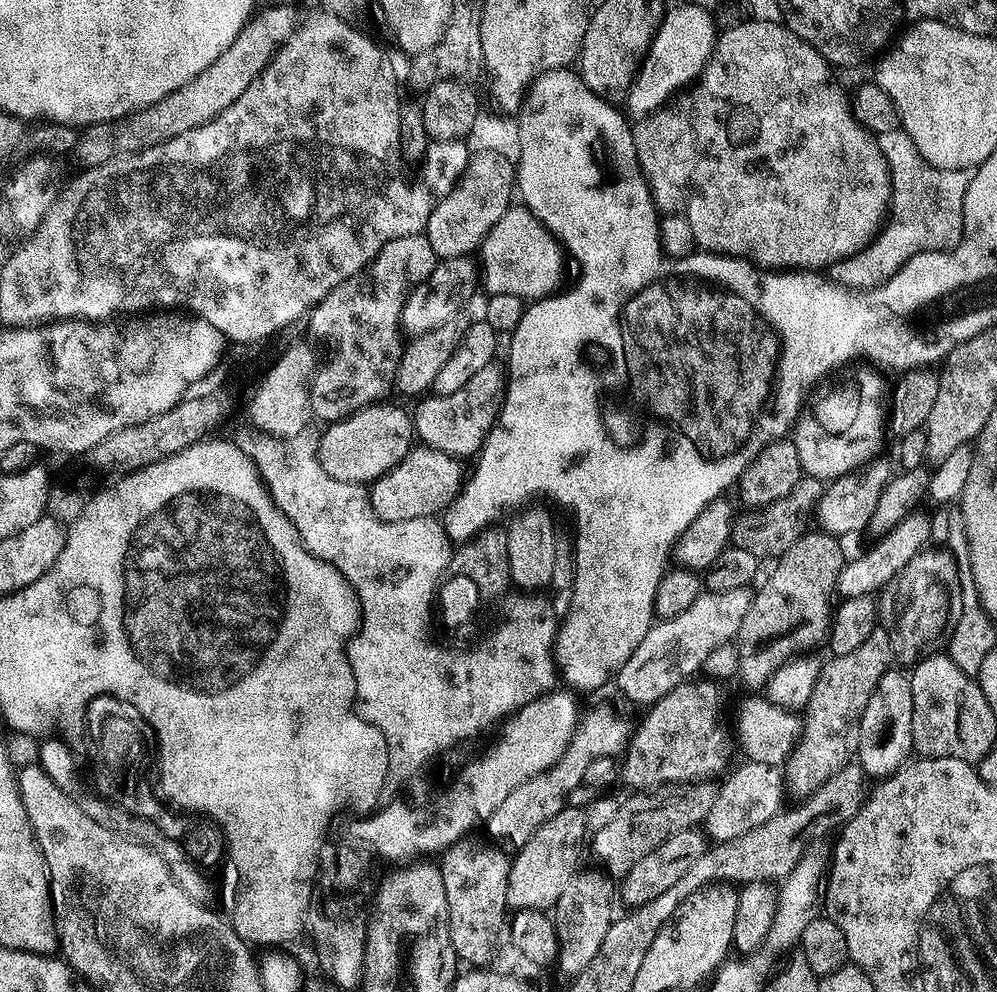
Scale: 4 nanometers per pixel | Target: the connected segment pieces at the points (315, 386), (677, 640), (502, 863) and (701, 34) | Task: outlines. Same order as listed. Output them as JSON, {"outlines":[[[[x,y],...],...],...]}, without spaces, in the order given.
{"outlines":[[[[427,235],[394,238],[380,251],[372,263],[360,273],[342,282],[322,302],[312,309],[307,317],[308,332],[325,348],[328,353],[324,361],[315,365],[312,383],[308,385],[313,417],[318,421],[331,422],[341,420],[367,404],[379,404],[393,395],[396,383],[396,371],[402,351],[402,333],[400,315],[409,292],[418,284],[423,284],[428,275],[434,271],[438,258],[434,254],[434,246],[430,246]]],[[[748,588],[709,592],[704,590],[697,601],[682,614],[668,619],[657,619],[652,629],[638,642],[638,650],[614,677],[614,684],[632,704],[651,706],[657,704],[674,686],[691,680],[703,669],[706,658],[718,650],[718,646],[735,641],[740,635],[742,618],[750,610],[753,593]]],[[[457,842],[443,853],[444,864],[439,870],[444,875],[450,942],[456,951],[457,961],[476,970],[484,970],[496,960],[500,943],[506,940],[506,913],[510,908],[508,899],[509,859],[498,852],[482,848],[463,848]]],[[[691,2],[681,8],[672,8],[662,16],[656,35],[652,38],[652,45],[644,55],[640,71],[636,73],[628,91],[626,112],[633,121],[636,119],[636,122],[643,122],[653,112],[661,111],[679,88],[687,89],[703,73],[718,39],[718,27],[712,21],[712,15],[709,9]]]]}

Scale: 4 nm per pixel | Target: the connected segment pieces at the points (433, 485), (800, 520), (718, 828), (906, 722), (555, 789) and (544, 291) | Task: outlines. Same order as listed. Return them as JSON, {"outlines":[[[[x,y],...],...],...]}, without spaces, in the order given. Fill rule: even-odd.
{"outlines":[[[[413,446],[406,458],[398,462],[398,466],[372,481],[367,493],[372,513],[387,524],[406,522],[410,518],[423,516],[439,517],[447,513],[462,487],[460,464],[461,461],[457,457],[442,454],[442,450]]],[[[805,475],[786,498],[769,505],[759,514],[748,514],[745,520],[737,519],[732,530],[732,544],[742,550],[750,550],[750,554],[761,558],[778,558],[783,552],[790,550],[790,546],[794,546],[800,536],[809,531],[811,524],[808,523],[811,520],[813,523],[814,513],[825,493],[825,481],[817,476]]],[[[744,762],[744,765],[733,767],[723,777],[722,783],[716,788],[714,806],[710,806],[710,814],[706,821],[707,833],[713,841],[729,840],[738,838],[738,834],[746,834],[746,830],[754,830],[754,826],[762,826],[762,822],[770,822],[785,807],[784,804],[784,776],[781,769],[774,764],[754,764]]],[[[893,666],[886,674],[882,674],[882,678],[878,678],[878,686],[874,686],[874,694],[870,694],[870,702],[866,702],[866,710],[862,714],[858,762],[869,777],[883,778],[892,775],[893,772],[904,767],[914,752],[912,682],[909,673],[899,672],[898,668]]],[[[596,712],[592,713],[582,723],[577,725],[577,730],[572,736],[572,742],[566,754],[559,762],[548,772],[535,776],[518,786],[518,790],[512,790],[506,796],[506,802],[490,814],[486,822],[488,832],[496,840],[505,840],[506,843],[512,844],[513,849],[526,846],[538,830],[554,814],[558,814],[567,805],[570,790],[584,782],[585,770],[594,762],[595,758],[621,755],[626,748],[628,741],[628,730],[610,716],[604,716]],[[585,723],[585,724],[584,724]]],[[[513,206],[494,224],[478,249],[478,280],[489,297],[514,294],[526,302],[543,300],[561,287],[565,253],[560,242],[529,208]]]]}

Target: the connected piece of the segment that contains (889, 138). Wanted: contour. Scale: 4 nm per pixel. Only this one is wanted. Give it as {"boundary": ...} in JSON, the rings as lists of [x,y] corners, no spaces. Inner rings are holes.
{"boundary":[[[899,127],[889,132],[879,133],[878,143],[888,163],[888,173],[892,179],[892,198],[886,223],[866,247],[838,261],[837,264],[833,264],[830,269],[831,279],[839,280],[842,284],[861,290],[882,286],[903,264],[918,254],[950,252],[953,248],[957,248],[964,236],[964,203],[966,202],[966,190],[972,181],[972,172],[967,168],[942,170],[938,166],[930,166],[930,162],[926,162],[922,154],[918,154],[912,139]]]}

